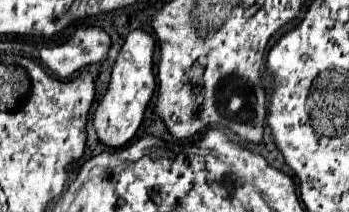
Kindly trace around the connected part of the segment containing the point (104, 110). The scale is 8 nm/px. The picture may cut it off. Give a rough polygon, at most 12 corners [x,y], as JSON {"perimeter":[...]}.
{"perimeter":[[133,30],[93,120],[127,144],[155,92],[155,40]]}

